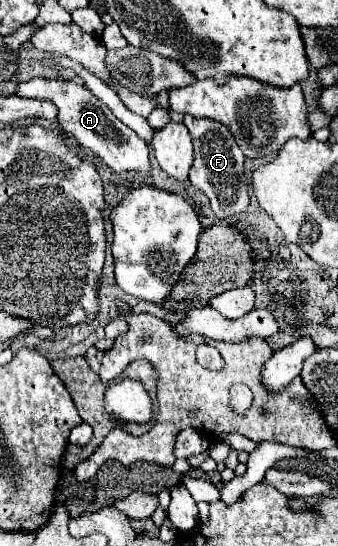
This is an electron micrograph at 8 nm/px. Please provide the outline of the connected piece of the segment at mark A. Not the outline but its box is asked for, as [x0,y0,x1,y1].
[17,78,149,176]

